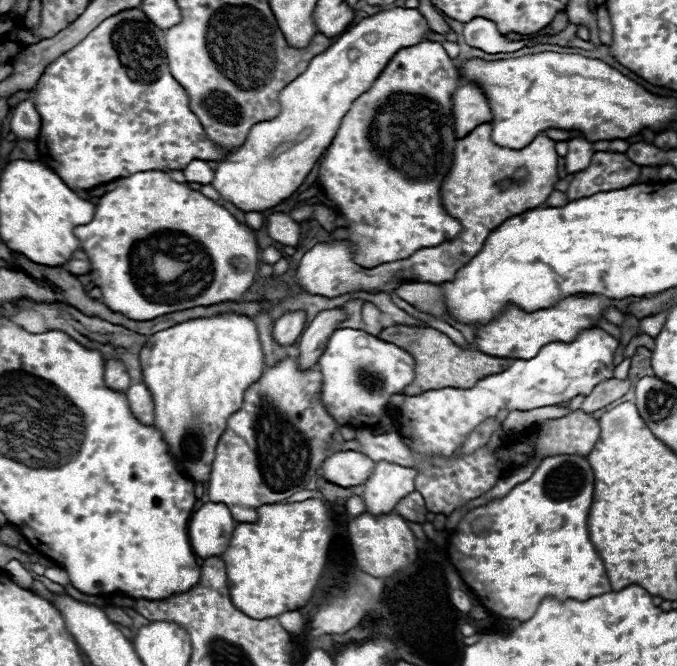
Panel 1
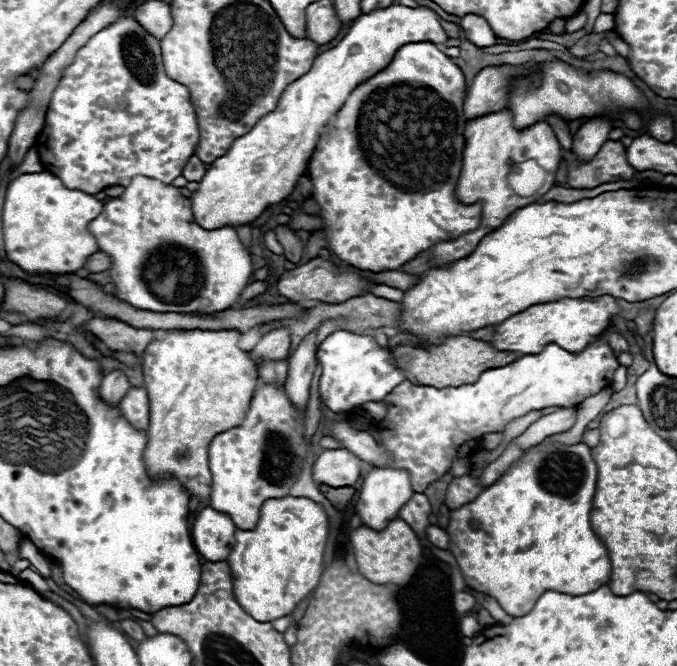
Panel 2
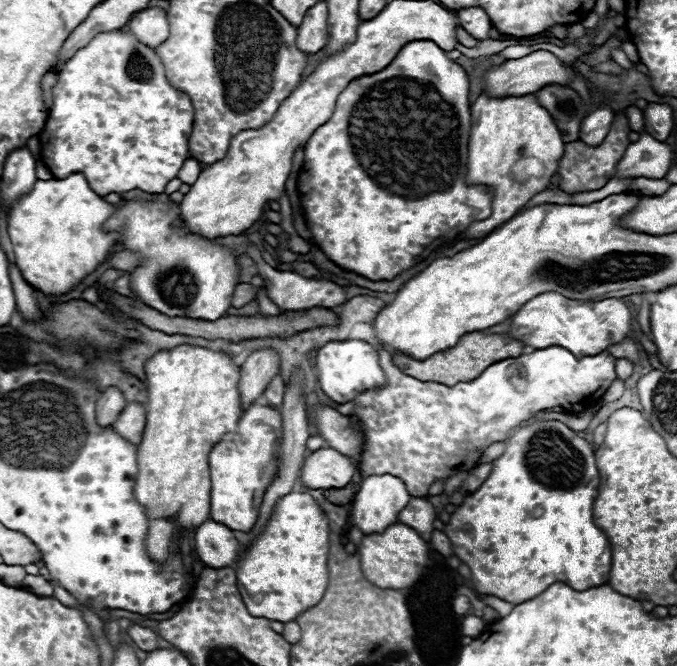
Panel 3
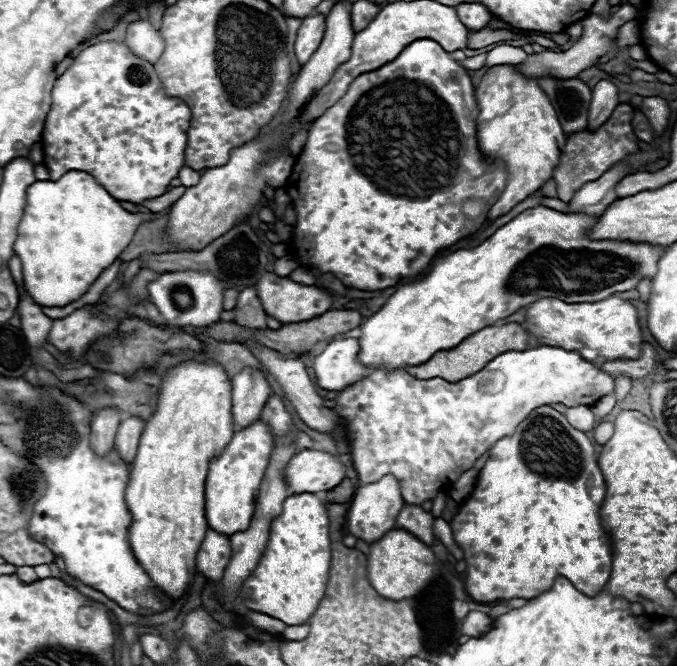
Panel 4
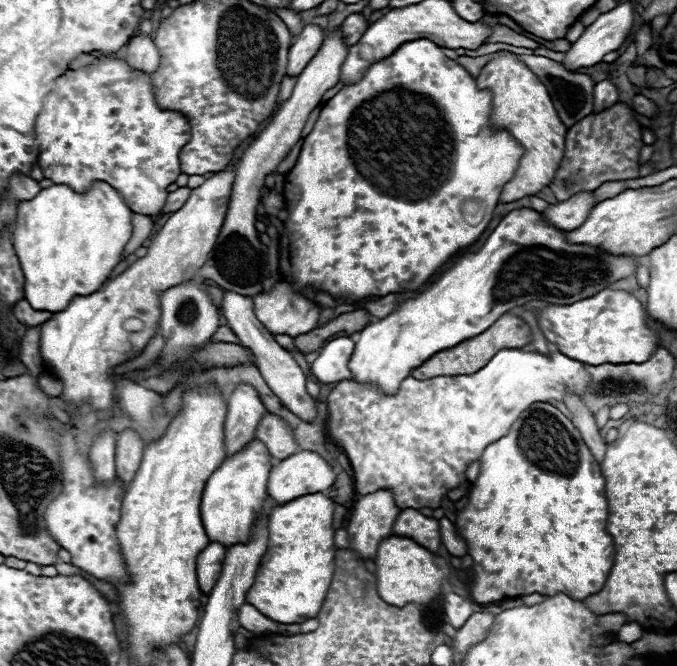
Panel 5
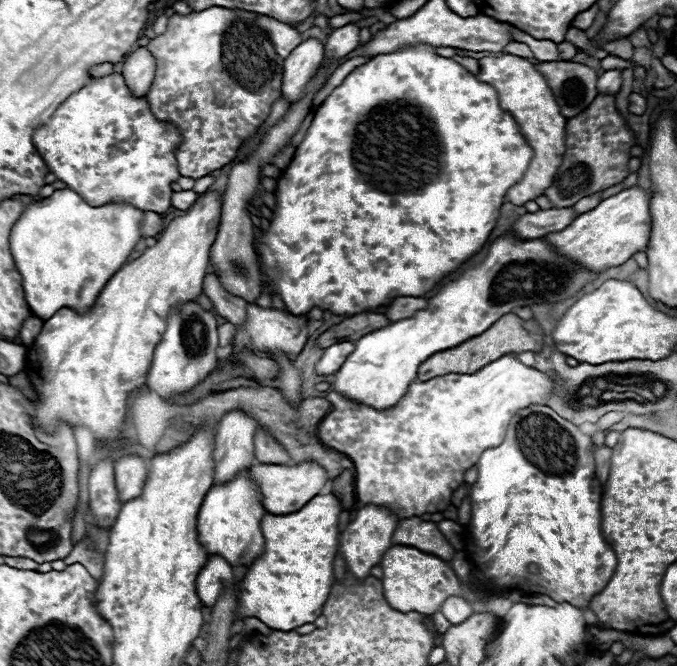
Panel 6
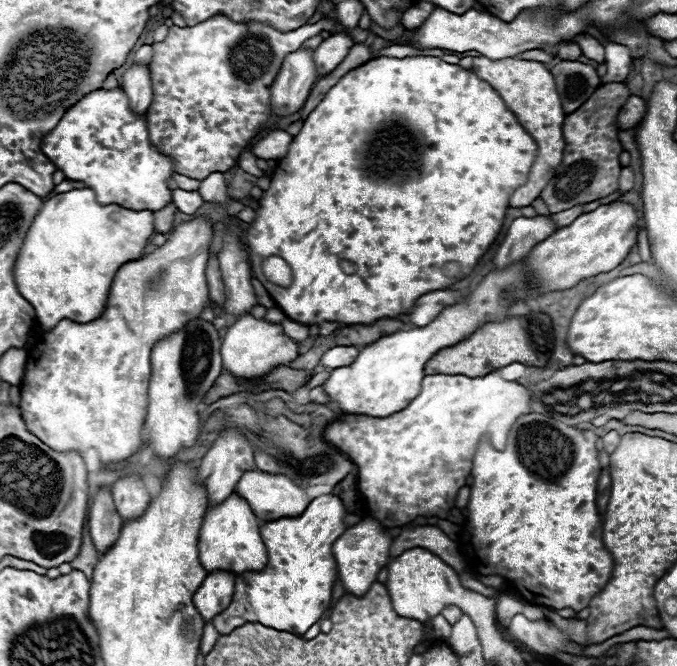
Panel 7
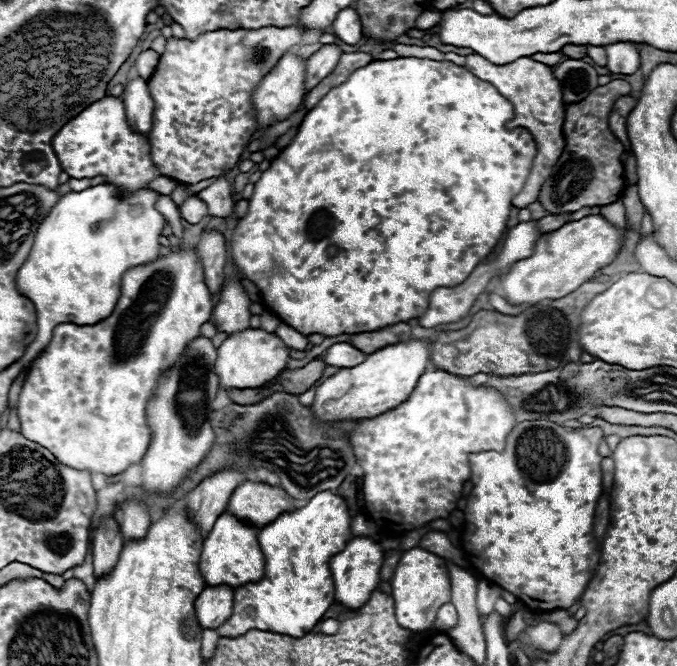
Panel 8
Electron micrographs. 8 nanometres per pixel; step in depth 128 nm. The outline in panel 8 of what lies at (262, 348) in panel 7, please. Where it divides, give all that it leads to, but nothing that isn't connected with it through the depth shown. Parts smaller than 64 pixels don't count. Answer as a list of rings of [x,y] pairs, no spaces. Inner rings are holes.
[[[248,328],[236,336],[228,336],[218,348],[218,358],[216,358],[216,376],[220,376],[220,388],[244,390],[266,384],[286,368],[286,362],[290,358],[288,352],[290,348],[274,332],[270,334],[260,328]]]

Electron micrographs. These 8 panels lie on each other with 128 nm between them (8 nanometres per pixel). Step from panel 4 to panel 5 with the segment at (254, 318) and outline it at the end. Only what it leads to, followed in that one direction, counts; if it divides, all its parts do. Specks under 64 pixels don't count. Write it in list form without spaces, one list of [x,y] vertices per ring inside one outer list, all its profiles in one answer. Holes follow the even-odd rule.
[[[224,292],[222,298],[222,306],[220,306],[224,318],[228,320],[228,326],[232,328],[232,332],[240,338],[240,344],[244,348],[250,348],[260,374],[264,376],[264,380],[268,382],[268,386],[272,388],[272,392],[280,398],[280,402],[294,412],[298,418],[302,420],[312,420],[316,416],[316,402],[314,398],[306,392],[306,374],[304,370],[298,366],[298,362],[290,356],[288,350],[284,350],[272,334],[268,334],[268,330],[258,322],[258,318],[254,316],[254,302],[250,296],[240,296],[236,292]]]

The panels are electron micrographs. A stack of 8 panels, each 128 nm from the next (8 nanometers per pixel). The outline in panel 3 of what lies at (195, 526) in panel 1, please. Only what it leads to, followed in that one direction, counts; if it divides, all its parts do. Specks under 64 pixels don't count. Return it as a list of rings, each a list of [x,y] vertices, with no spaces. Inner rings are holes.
[[[208,518],[194,536],[198,558],[212,568],[224,568],[224,564],[234,564],[238,556],[238,540],[230,528]]]

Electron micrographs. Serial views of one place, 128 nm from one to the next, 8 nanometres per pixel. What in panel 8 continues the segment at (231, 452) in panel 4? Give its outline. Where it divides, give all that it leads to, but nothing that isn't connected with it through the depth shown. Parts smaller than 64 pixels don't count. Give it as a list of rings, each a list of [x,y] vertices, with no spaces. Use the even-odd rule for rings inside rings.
[[[228,512],[220,514],[214,528],[210,530],[208,538],[202,544],[200,556],[200,574],[204,576],[206,584],[228,584],[232,590],[240,588],[240,584],[248,584],[252,580],[262,580],[264,576],[264,554],[256,540],[258,528],[244,524],[230,516]]]

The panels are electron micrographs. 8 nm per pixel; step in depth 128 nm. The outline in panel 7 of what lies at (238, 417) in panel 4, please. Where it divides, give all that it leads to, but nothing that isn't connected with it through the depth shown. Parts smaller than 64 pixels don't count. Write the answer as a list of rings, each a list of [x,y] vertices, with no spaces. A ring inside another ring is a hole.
[[[236,430],[222,432],[222,436],[214,442],[214,446],[202,458],[202,464],[198,468],[198,480],[200,480],[200,484],[206,486],[206,492],[208,492],[208,504],[220,504],[220,500],[226,500],[234,492],[240,476],[254,468],[256,468],[256,464],[254,464],[254,454],[252,454],[250,442]]]

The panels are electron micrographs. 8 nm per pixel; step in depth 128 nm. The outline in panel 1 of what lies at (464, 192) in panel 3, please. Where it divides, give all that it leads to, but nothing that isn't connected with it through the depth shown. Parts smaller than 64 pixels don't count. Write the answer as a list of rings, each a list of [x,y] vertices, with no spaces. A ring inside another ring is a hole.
[[[424,40],[398,50],[374,84],[352,102],[342,118],[338,134],[320,162],[318,182],[326,198],[336,204],[338,214],[346,220],[346,240],[352,244],[352,252],[356,252],[356,264],[376,268],[376,264],[404,260],[420,248],[454,240],[462,232],[458,218],[448,216],[440,200],[440,184],[452,166],[454,152],[450,150],[456,148],[458,140],[454,132],[452,96],[460,84],[458,68],[442,44]]]

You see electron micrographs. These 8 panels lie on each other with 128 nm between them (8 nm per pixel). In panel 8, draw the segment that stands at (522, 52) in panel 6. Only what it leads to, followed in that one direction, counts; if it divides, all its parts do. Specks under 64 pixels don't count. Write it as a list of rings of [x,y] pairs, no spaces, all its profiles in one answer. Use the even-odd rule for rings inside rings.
[[[538,52],[538,54],[532,54],[530,58],[532,58],[532,60],[540,60],[542,64],[548,64],[548,66],[556,66],[556,64],[560,64],[566,56],[564,56],[562,52],[552,52],[552,54],[542,54],[542,52]]]

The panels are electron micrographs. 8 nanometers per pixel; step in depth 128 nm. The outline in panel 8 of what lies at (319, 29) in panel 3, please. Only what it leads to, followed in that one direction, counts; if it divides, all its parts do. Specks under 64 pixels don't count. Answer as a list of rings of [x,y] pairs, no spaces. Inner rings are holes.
[[[284,54],[278,64],[260,80],[252,94],[252,104],[256,110],[256,122],[258,128],[268,128],[274,122],[286,120],[290,114],[298,110],[298,106],[304,100],[304,72],[306,72],[306,60],[294,56],[294,54]]]

